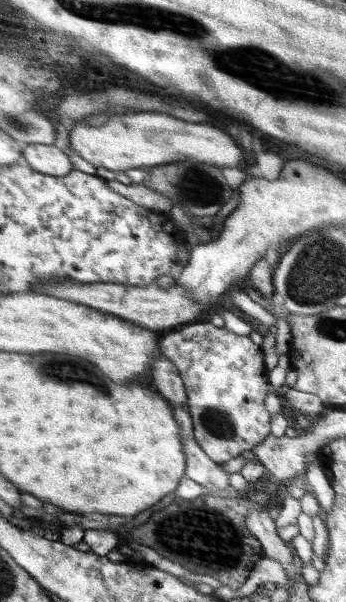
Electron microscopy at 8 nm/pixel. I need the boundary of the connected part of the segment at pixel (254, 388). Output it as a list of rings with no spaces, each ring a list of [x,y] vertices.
[[[210,322],[191,324],[161,340],[164,356],[184,377],[195,440],[216,463],[229,462],[243,450],[253,450],[271,434],[269,412],[265,410],[265,396],[270,390],[267,390],[267,369],[261,347],[247,336],[216,328]]]

